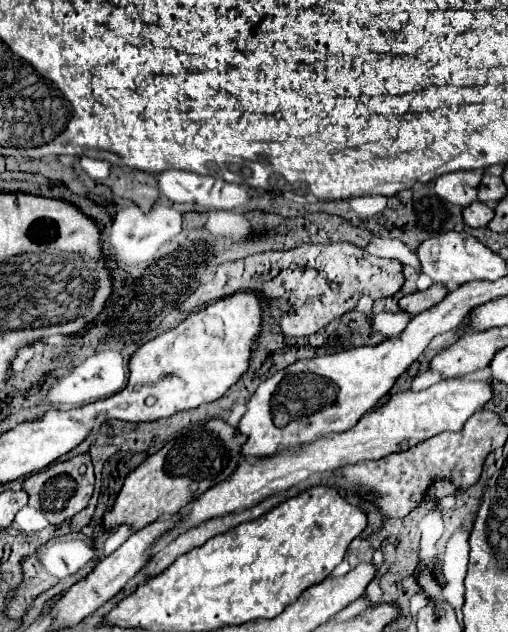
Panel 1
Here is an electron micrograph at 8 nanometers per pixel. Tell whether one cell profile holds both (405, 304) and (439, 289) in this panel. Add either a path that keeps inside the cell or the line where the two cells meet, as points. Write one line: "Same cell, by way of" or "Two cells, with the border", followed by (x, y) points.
Same cell, by way of (404, 303)

